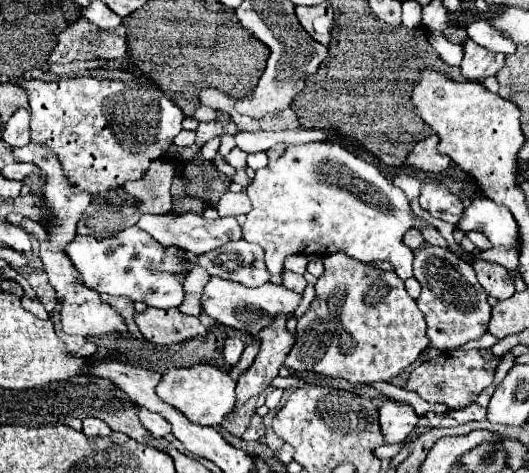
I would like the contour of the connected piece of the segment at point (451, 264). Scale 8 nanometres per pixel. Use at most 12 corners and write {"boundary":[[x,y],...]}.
{"boundary":[[423,246],[413,268],[431,348],[487,332],[491,306],[469,262]]}

